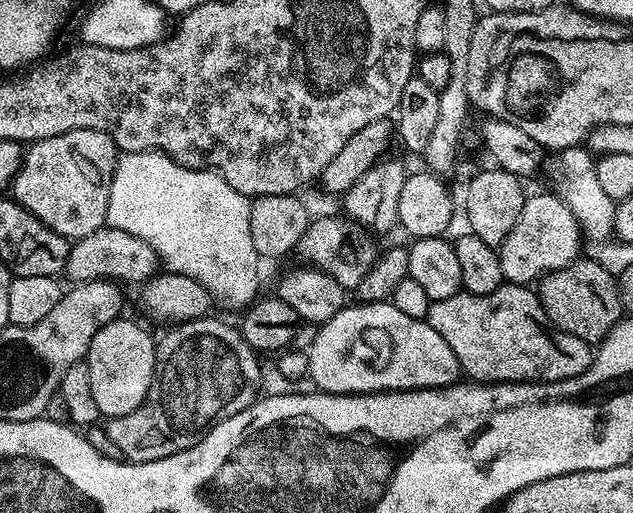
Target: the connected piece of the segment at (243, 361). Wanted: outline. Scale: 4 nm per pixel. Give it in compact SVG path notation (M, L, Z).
M204 317L188 319L185 323L172 326L171 331L155 348L155 376L145 401L133 413L113 415L106 420L107 439L116 447L124 460L133 463L157 461L173 453L181 453L197 441L201 441L215 428L217 423L241 413L251 406L260 394L260 356L243 340L238 326L230 327L219 319Z

